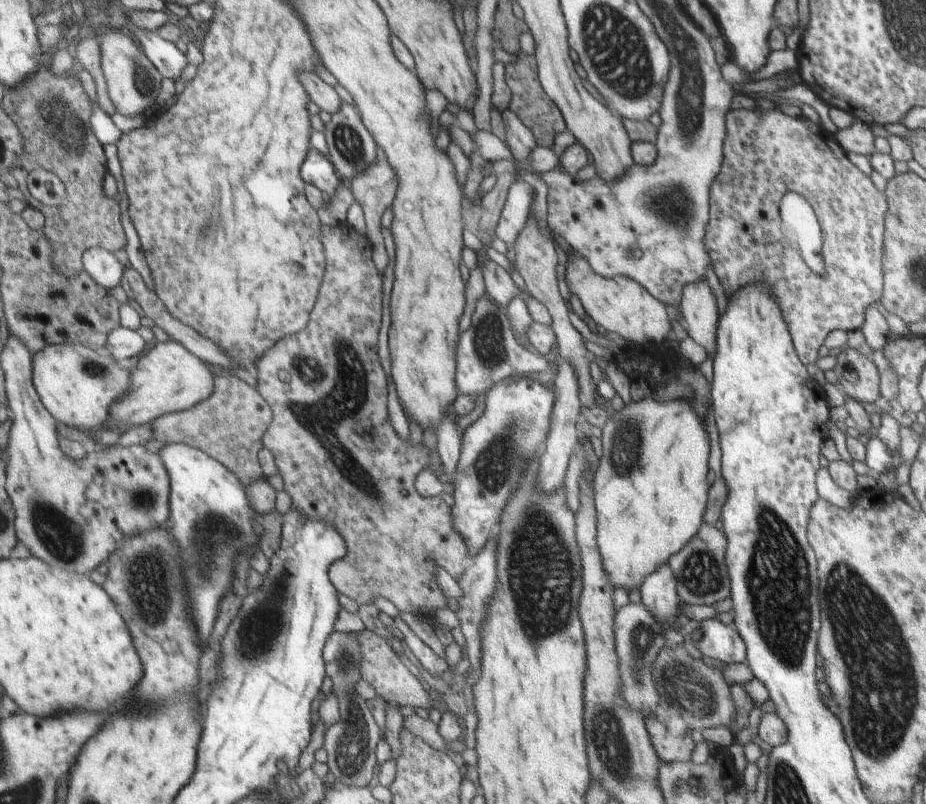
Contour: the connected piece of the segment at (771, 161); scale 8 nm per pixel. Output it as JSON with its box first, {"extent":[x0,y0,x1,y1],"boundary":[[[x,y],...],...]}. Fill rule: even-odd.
{"extent":[705,109,887,364],"boundary":[[[731,109],[730,113],[725,116],[725,140],[722,142],[722,164],[718,170],[717,176],[710,182],[709,190],[709,220],[706,222],[705,228],[705,246],[706,252],[709,254],[712,269],[716,274],[717,280],[723,289],[724,295],[731,297],[735,295],[739,289],[743,289],[746,285],[753,285],[755,280],[763,282],[768,287],[768,292],[781,310],[783,319],[787,322],[787,326],[791,326],[791,338],[795,338],[795,350],[799,350],[799,358],[803,358],[803,364],[815,364],[817,350],[821,348],[825,337],[829,332],[840,330],[849,332],[849,330],[857,330],[860,328],[865,316],[865,308],[867,305],[877,304],[881,296],[881,255],[882,241],[885,240],[885,216],[887,206],[887,198],[884,191],[880,191],[874,182],[871,182],[863,172],[859,172],[845,156],[835,158],[835,154],[829,150],[829,146],[825,144],[819,126],[815,126],[809,120],[803,120],[801,117],[791,117],[773,109],[767,109],[763,112],[753,111],[751,109]],[[787,191],[793,191],[800,194],[812,206],[818,225],[820,226],[820,235],[822,238],[821,256],[823,260],[823,270],[815,270],[815,266],[811,266],[811,262],[807,262],[801,256],[801,250],[797,246],[795,240],[791,240],[783,228],[781,228],[781,216],[779,216],[779,204],[783,200],[783,196]]]}

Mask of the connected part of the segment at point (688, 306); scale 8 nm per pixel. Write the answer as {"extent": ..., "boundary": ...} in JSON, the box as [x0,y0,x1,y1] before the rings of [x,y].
{"extent":[677,281,717,356],"boundary":[[[707,281],[687,283],[682,286],[681,301],[677,308],[683,316],[685,331],[696,343],[704,346],[708,356],[715,352],[715,322],[717,304]]]}

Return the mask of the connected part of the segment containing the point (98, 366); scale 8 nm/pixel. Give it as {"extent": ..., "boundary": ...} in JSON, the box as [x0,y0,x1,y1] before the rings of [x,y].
{"extent":[34,343,132,444],"boundary":[[[53,343],[44,349],[38,350],[34,357],[34,385],[42,398],[43,404],[54,414],[57,422],[85,429],[92,434],[95,443],[115,444],[121,435],[127,431],[122,427],[115,427],[109,421],[109,413],[115,401],[126,397],[130,391],[130,376],[132,372],[123,370],[117,364],[116,358],[107,347],[95,350],[92,347],[83,346],[81,343]]]}

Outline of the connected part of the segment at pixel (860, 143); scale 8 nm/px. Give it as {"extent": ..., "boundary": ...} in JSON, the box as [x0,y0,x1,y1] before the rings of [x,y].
{"extent":[835,117,875,157],"boundary":[[[852,117],[852,121],[844,128],[837,129],[835,138],[839,146],[853,154],[863,154],[868,157],[875,151],[873,139],[875,138],[869,129],[870,126],[863,121]]]}

